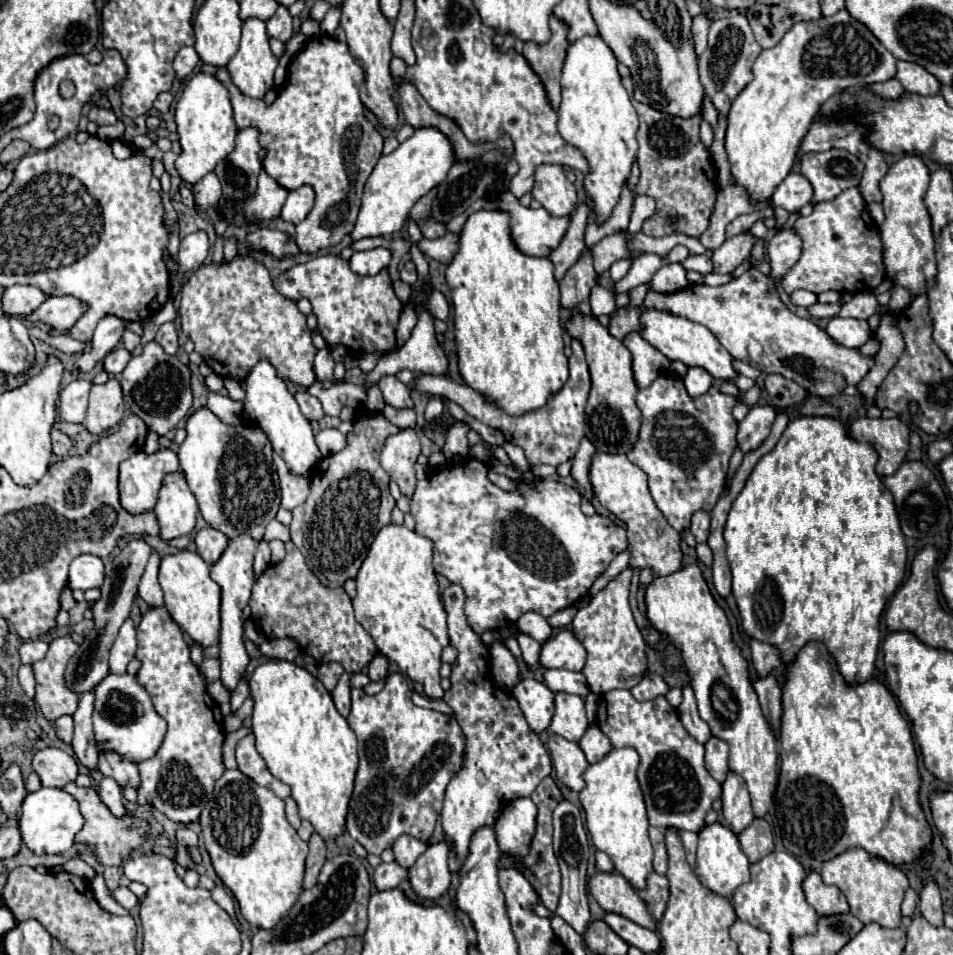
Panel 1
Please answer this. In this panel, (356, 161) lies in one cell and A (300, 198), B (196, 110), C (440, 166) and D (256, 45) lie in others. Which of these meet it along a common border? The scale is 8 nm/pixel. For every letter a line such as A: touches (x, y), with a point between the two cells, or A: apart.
A: touches (314, 199)
B: touches (230, 99)
C: touches (363, 193)
D: touches (238, 87)

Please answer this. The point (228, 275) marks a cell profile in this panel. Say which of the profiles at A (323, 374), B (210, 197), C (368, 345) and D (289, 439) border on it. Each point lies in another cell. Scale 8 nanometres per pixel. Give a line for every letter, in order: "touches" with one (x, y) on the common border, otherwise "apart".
A: touches (313, 365)
B: apart
C: touches (282, 293)
D: touches (272, 365)

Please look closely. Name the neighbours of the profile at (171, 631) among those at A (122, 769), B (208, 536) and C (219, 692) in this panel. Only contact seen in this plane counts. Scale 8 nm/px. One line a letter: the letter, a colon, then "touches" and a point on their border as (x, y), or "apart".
A: touches (137, 775)
B: apart
C: touches (210, 695)

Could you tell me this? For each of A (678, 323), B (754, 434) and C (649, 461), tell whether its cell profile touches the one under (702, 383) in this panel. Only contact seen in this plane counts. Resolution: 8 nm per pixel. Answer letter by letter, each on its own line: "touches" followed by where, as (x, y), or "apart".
A: touches (704, 369)
B: apart
C: touches (697, 395)

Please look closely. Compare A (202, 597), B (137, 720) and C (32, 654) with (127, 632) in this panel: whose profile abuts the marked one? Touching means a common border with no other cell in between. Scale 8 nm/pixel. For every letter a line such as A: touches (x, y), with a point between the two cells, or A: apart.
A: apart
B: touches (117, 673)
C: apart

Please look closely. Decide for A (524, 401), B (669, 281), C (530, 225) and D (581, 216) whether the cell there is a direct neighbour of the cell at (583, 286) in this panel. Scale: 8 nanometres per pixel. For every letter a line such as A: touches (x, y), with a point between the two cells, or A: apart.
A: touches (559, 293)
B: apart
C: apart
D: touches (572, 264)

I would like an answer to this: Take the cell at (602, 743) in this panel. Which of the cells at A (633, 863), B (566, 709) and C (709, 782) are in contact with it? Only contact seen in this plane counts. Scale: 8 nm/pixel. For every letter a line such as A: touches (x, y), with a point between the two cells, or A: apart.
A: touches (601, 757)
B: touches (584, 732)
C: touches (604, 733)

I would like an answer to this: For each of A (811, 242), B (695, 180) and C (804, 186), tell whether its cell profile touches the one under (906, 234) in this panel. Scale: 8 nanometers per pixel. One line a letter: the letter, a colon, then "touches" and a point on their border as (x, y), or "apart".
A: touches (883, 250)
B: apart
C: apart

